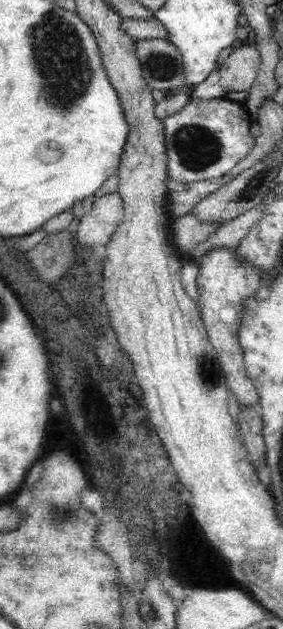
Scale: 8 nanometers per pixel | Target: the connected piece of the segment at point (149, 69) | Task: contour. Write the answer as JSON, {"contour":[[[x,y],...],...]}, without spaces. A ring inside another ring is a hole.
{"contour":[[[162,39],[137,41],[144,79],[154,90],[171,91],[186,84],[184,57],[176,44]]]}

